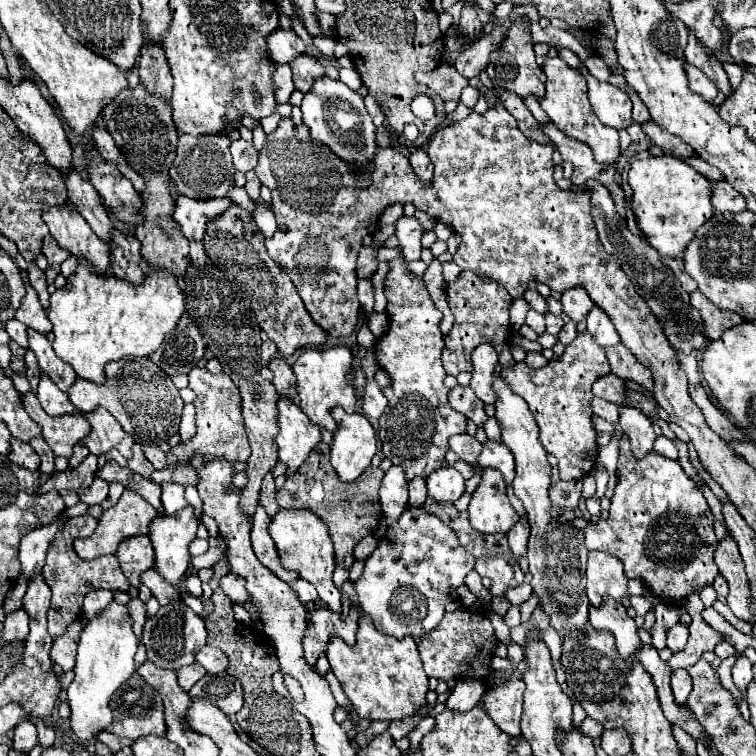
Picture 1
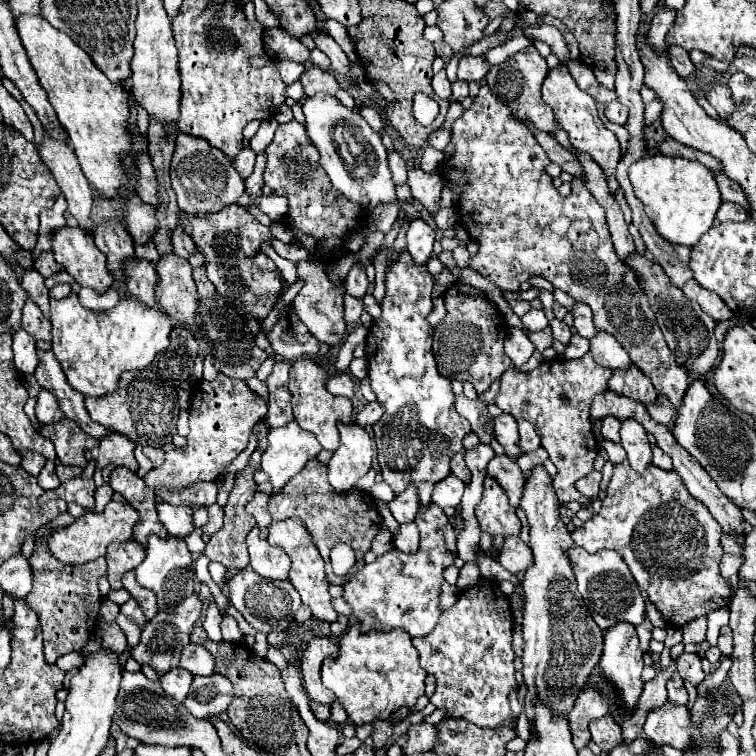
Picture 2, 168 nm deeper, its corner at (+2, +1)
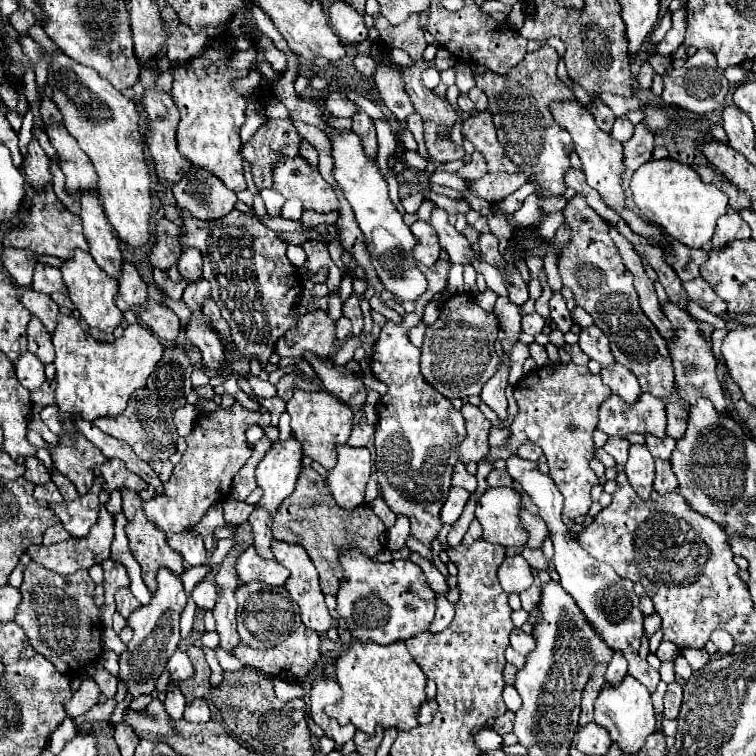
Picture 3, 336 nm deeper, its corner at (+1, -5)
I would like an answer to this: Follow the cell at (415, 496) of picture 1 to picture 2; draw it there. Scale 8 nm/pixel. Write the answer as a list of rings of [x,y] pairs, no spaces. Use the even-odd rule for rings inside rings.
[[[409,484],[409,488],[403,494],[395,496],[395,500],[389,504],[389,510],[399,524],[413,522],[417,510],[419,510],[419,498],[415,498],[415,486]]]

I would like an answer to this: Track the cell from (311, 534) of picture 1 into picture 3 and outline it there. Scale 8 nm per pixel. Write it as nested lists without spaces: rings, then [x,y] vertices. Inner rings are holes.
[[[274,540],[274,542],[272,542],[272,552],[274,552],[274,558],[276,558],[284,568],[290,570],[290,578],[286,580],[284,588],[288,590],[288,594],[292,596],[292,600],[298,604],[302,622],[304,622],[310,630],[326,632],[326,630],[332,626],[332,616],[328,614],[328,608],[326,608],[326,604],[324,604],[324,594],[322,594],[320,584],[318,584],[318,574],[316,574],[316,568],[314,568],[312,560],[310,560],[308,554],[306,554],[306,550],[302,550],[300,544],[288,544],[288,542]]]

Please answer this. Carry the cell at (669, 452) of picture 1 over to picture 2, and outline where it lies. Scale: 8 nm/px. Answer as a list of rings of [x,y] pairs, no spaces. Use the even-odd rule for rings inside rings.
[[[653,444],[653,464],[661,470],[673,470],[673,464],[671,464],[671,458],[659,448]]]

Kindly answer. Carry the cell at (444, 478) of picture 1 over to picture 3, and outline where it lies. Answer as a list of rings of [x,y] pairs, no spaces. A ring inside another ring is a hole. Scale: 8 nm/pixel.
[[[456,486],[450,488],[450,494],[448,494],[448,498],[446,498],[444,506],[442,506],[442,512],[440,512],[442,522],[444,524],[454,524],[460,518],[468,498],[470,498],[470,494],[464,488],[456,488]]]

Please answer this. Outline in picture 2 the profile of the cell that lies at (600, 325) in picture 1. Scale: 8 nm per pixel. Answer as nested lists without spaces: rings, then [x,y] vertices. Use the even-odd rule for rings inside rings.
[[[597,332],[595,340],[591,340],[591,354],[599,366],[611,370],[627,370],[631,366],[627,352],[619,348],[619,342],[613,336],[607,336],[607,332]]]

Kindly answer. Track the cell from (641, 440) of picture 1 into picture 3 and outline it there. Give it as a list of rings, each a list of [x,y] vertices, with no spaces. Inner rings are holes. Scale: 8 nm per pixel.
[[[644,444],[630,446],[630,454],[624,470],[632,488],[640,494],[640,498],[648,498],[654,480],[654,458]]]

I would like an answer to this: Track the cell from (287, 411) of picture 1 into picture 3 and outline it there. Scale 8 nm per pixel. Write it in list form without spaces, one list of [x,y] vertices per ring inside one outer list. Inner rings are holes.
[[[290,436],[284,442],[274,442],[262,462],[256,466],[256,482],[264,490],[258,506],[264,506],[274,514],[284,498],[294,492],[298,474],[302,470],[300,442]]]

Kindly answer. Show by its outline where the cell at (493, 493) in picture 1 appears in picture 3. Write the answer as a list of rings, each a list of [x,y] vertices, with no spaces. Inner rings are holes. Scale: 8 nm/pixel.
[[[488,488],[476,504],[484,540],[500,546],[524,546],[526,532],[518,524],[520,494],[510,488]]]

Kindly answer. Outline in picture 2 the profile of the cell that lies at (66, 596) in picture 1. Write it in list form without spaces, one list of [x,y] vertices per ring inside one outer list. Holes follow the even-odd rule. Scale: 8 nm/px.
[[[47,530],[45,536],[41,536],[35,542],[35,550],[29,560],[29,566],[33,570],[33,588],[25,596],[25,602],[39,616],[43,644],[45,644],[45,660],[49,664],[53,664],[59,656],[73,652],[73,650],[81,650],[87,644],[91,632],[95,630],[95,626],[99,622],[99,618],[97,618],[99,616],[97,580],[99,580],[99,576],[105,574],[107,566],[105,566],[105,558],[91,560],[83,566],[59,564],[59,560],[55,560],[51,556],[51,552],[47,552],[49,534],[51,534],[51,530]]]

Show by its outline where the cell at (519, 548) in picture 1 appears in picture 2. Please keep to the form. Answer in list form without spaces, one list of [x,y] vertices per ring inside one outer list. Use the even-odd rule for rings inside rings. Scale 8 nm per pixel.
[[[509,536],[505,538],[497,560],[507,572],[519,574],[533,564],[533,554],[527,544],[519,544],[519,536]]]

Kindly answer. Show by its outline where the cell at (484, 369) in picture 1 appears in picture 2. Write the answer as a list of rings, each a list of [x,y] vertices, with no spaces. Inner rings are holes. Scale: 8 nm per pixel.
[[[587,352],[577,360],[547,360],[541,362],[531,372],[519,372],[509,368],[501,376],[501,390],[495,398],[495,404],[513,414],[531,422],[541,436],[543,448],[549,454],[549,460],[557,466],[557,476],[553,478],[553,488],[557,498],[565,504],[579,502],[581,508],[589,508],[591,500],[577,492],[575,482],[587,476],[593,470],[593,460],[597,456],[597,440],[593,436],[593,424],[589,418],[589,408],[595,394],[607,390],[607,380],[611,378],[609,368],[599,368],[593,356]]]

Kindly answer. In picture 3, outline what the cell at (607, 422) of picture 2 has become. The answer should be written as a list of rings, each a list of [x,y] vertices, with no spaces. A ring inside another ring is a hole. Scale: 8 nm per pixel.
[[[612,436],[612,438],[608,438],[608,442],[604,444],[604,450],[606,450],[618,464],[626,464],[628,448],[630,448],[630,442],[628,442],[626,438],[620,438],[620,436]]]

